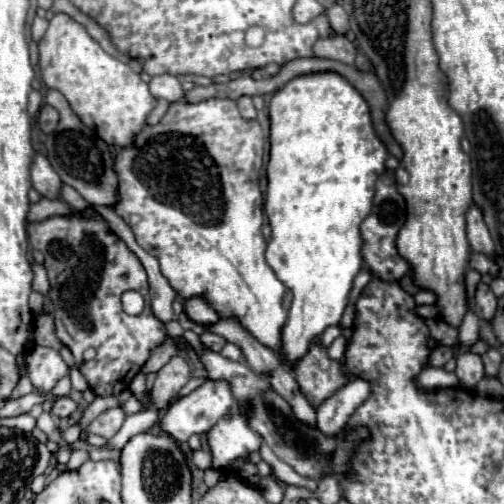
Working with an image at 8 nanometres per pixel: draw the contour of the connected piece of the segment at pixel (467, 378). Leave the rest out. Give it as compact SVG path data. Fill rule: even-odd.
M463 353L461 357L455 359L457 361L457 367L455 367L455 375L459 377L459 383L461 387L473 391L477 387L477 383L485 377L485 371L483 371L483 361L477 353Z

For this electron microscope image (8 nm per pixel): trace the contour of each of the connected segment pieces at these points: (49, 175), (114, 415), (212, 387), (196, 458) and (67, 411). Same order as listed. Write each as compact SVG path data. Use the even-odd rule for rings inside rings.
M41 153L35 155L35 159L33 159L33 165L31 165L31 183L33 183L33 189L41 197L61 199L63 181L59 181L59 175L55 173L55 169L47 161L47 157L43 157Z
M111 409L111 411L101 413L101 415L87 427L87 431L109 439L109 437L113 437L113 435L121 429L123 419L125 419L125 413L123 413L121 409Z
M207 381L203 383L199 389L195 389L193 393L175 399L175 403L171 403L165 409L165 415L161 419L161 429L165 433L169 433L175 441L187 441L191 435L205 435L209 433L209 429L229 413L229 409L233 407L235 399L231 395L229 383L227 381Z
M207 449L193 451L193 463L195 463L199 469L211 467L211 451L207 451Z
M57 397L51 413L57 415L57 417L69 417L75 409L77 409L77 403L71 397Z

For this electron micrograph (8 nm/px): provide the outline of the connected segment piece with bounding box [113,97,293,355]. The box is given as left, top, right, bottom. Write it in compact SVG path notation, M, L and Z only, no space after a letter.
M205 99L199 103L187 103L187 101L177 101L169 105L169 111L163 115L163 119L157 125L147 125L141 135L137 135L137 145L125 147L117 151L115 157L115 173L119 173L119 205L115 205L115 213L131 227L137 243L151 253L153 257L159 259L161 273L167 277L171 287L181 295L185 301L191 297L205 297L205 301L219 313L219 317L239 317L239 323L243 329L251 329L263 345L269 349L275 349L277 355L281 355L281 331L287 319L289 307L293 298L291 291L279 281L275 271L267 265L265 261L265 239L261 233L263 225L263 195L259 191L259 169L261 169L261 157L263 157L263 133L261 125L257 119L243 119L237 103L231 99Z

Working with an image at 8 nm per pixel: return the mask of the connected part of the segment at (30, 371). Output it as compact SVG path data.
M33 347L27 355L27 377L31 379L33 387L51 393L61 377L69 373L69 367L61 359L59 351L49 347Z

